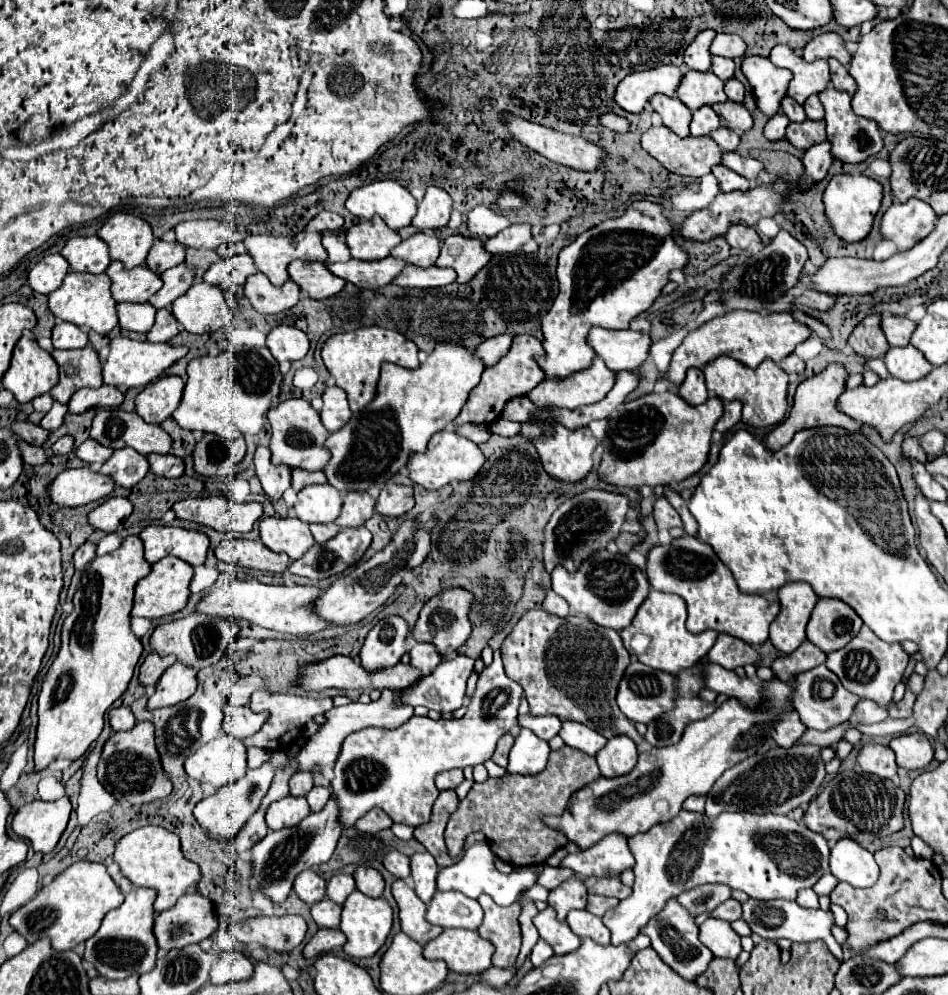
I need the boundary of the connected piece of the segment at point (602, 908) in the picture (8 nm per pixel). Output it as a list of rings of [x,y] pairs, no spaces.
[[[588,895],[588,905],[586,909],[598,917],[602,917],[606,911],[610,911],[612,907],[616,907],[618,901],[610,899],[610,897],[598,897],[598,895]]]

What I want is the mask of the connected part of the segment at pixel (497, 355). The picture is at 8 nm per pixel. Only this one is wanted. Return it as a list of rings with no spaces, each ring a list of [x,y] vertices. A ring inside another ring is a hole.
[[[508,333],[490,337],[482,345],[478,345],[476,355],[480,355],[480,359],[484,359],[486,367],[490,367],[508,353],[508,349],[512,347],[512,341],[514,341],[514,335],[508,335]]]

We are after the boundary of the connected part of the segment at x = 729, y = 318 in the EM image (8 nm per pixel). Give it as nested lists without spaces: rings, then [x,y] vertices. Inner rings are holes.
[[[730,311],[726,315],[714,317],[700,325],[696,331],[690,331],[682,345],[674,351],[672,363],[668,367],[666,377],[680,385],[684,381],[684,375],[690,367],[702,369],[708,361],[712,361],[718,355],[728,355],[734,357],[736,361],[748,365],[748,367],[758,367],[760,361],[766,357],[772,359],[774,363],[780,363],[784,357],[788,357],[798,343],[806,341],[812,335],[810,327],[796,321],[792,313],[752,313],[752,311]]]

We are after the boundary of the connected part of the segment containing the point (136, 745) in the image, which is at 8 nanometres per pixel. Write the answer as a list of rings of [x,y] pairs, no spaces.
[[[142,721],[136,723],[136,727],[130,731],[110,735],[110,739],[104,743],[102,757],[98,763],[98,781],[118,801],[128,801],[130,805],[150,803],[154,799],[166,797],[172,791],[170,779],[164,775],[160,767],[160,757],[154,745],[152,723]]]

